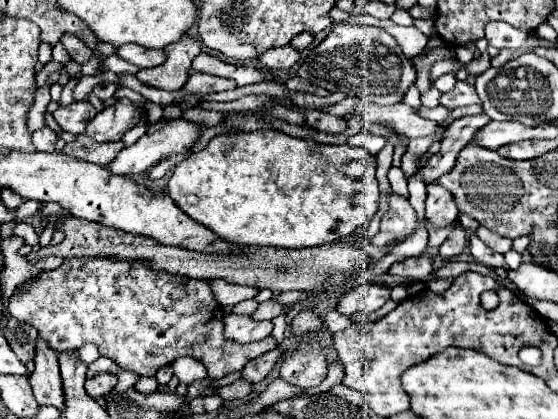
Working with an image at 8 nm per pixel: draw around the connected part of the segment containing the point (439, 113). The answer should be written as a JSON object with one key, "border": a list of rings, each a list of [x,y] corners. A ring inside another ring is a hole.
{"border":[[[439,104],[437,108],[429,108],[429,110],[421,106],[417,112],[419,112],[421,116],[425,116],[425,118],[433,120],[433,122],[445,122],[445,120],[451,118],[451,112],[453,112],[453,110],[451,110],[451,108],[445,108],[445,106]]]}

